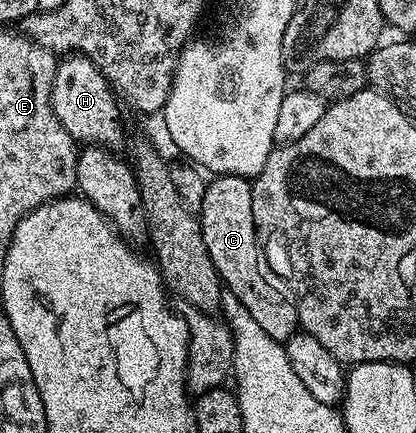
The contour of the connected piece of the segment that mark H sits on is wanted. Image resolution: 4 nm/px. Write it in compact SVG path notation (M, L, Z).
M81 55L63 56L52 79L50 98L52 111L56 111L56 119L60 119L64 131L68 131L75 143L101 145L111 151L119 148L117 145L122 141L122 113L118 110L119 102L114 90L106 82L106 77L94 66L92 59Z

